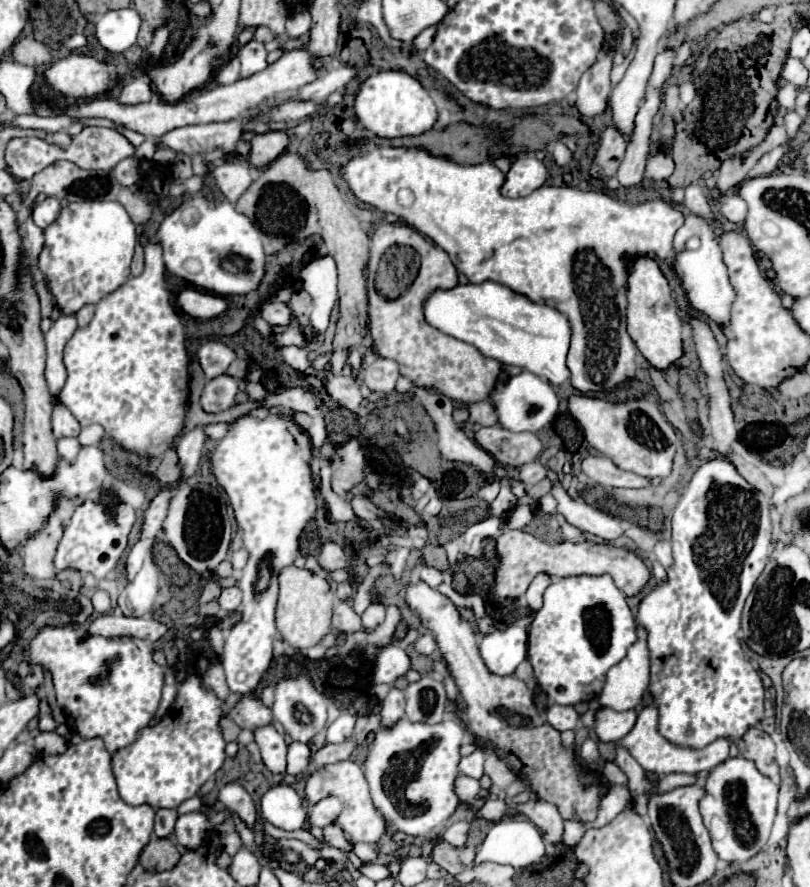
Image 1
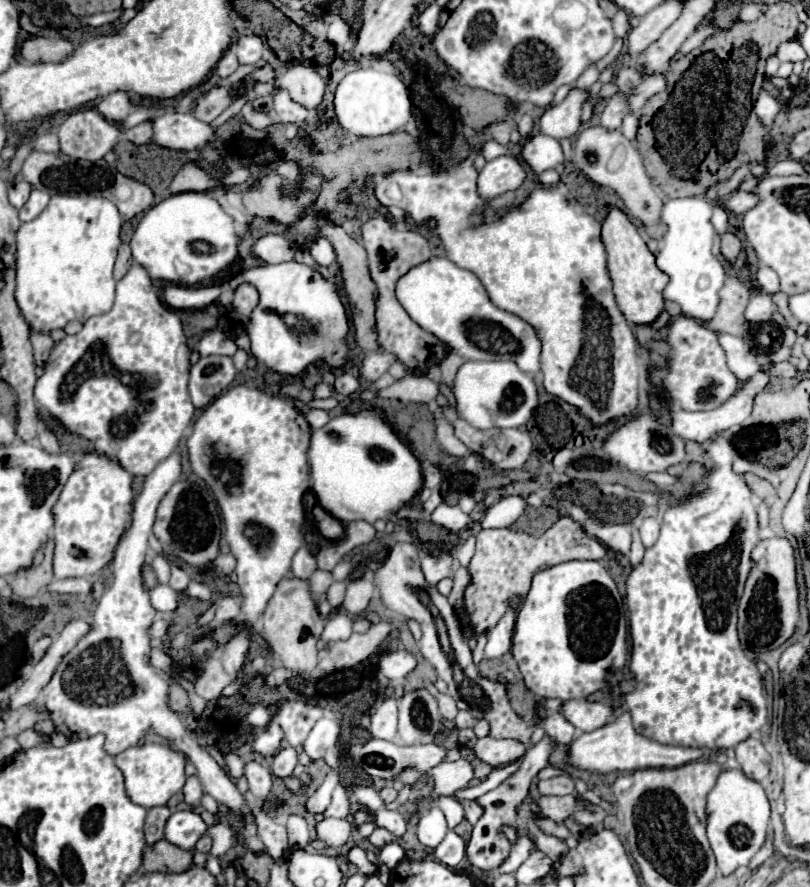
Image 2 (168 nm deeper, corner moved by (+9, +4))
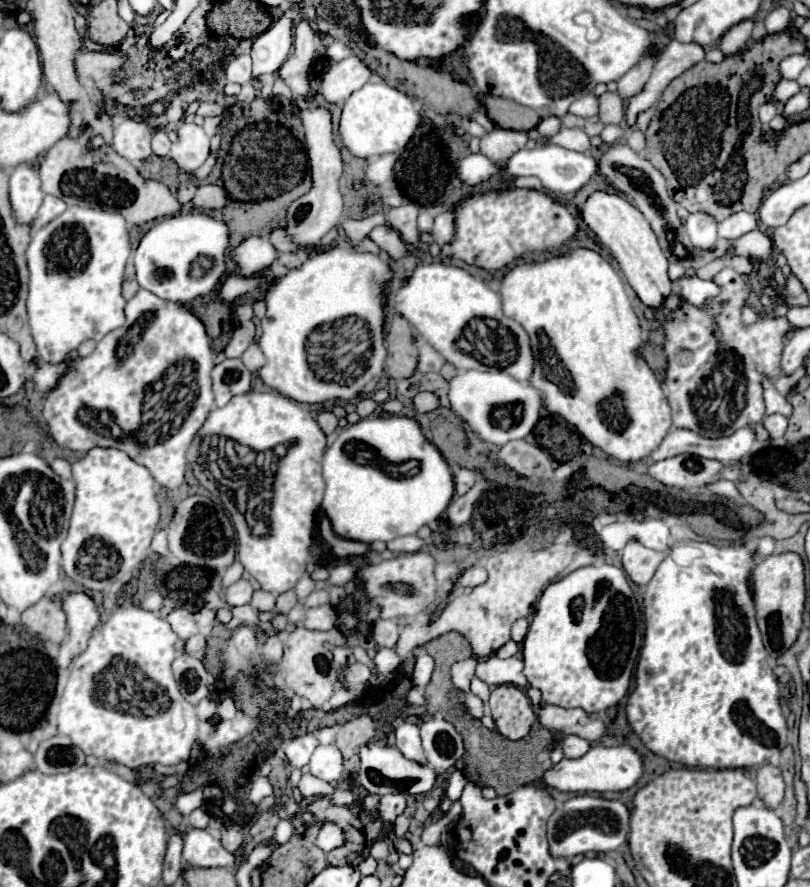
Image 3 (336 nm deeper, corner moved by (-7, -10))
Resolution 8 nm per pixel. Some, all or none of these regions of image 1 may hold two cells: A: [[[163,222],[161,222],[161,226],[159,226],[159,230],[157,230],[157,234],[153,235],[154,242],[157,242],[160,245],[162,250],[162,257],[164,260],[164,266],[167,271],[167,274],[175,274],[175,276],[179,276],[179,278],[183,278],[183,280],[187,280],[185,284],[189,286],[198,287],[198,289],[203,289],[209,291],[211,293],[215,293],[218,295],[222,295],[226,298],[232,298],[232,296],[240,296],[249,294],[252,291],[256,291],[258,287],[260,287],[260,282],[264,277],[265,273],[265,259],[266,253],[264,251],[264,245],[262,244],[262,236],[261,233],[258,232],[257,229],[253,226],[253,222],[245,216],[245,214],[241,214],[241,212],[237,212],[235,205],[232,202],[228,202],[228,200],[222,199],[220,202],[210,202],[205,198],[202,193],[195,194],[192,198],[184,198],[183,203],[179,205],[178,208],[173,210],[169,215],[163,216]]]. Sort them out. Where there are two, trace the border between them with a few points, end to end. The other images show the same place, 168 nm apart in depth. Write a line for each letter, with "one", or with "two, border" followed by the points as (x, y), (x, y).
A: one

